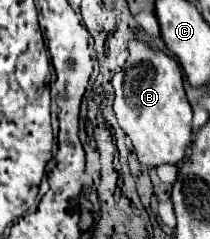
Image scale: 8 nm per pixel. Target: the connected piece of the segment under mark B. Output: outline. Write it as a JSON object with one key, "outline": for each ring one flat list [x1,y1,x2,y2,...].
{"outline":[[138,39,130,41,128,53,126,65,112,79,118,123,130,137,138,161,144,167,158,167,164,163,176,165,184,159,184,151,192,135,192,107,184,93,180,65,164,51,152,49,148,43]]}

